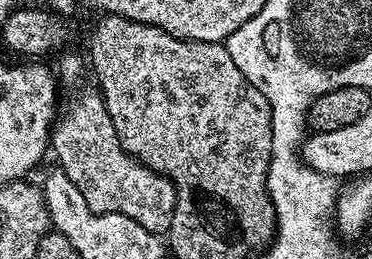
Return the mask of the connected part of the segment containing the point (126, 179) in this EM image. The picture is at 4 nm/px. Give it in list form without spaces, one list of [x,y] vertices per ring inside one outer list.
[[[67,52],[54,64],[59,87],[68,91],[68,101],[65,104],[63,101],[62,115],[55,121],[50,141],[51,151],[56,151],[56,160],[60,163],[57,164],[59,171],[67,174],[70,182],[78,186],[78,194],[86,198],[86,206],[90,206],[92,212],[122,214],[126,218],[134,218],[134,222],[146,230],[167,233],[174,218],[174,186],[167,176],[139,164],[124,149],[122,142],[118,142],[114,122],[106,110],[99,87],[90,79],[85,57]]]

